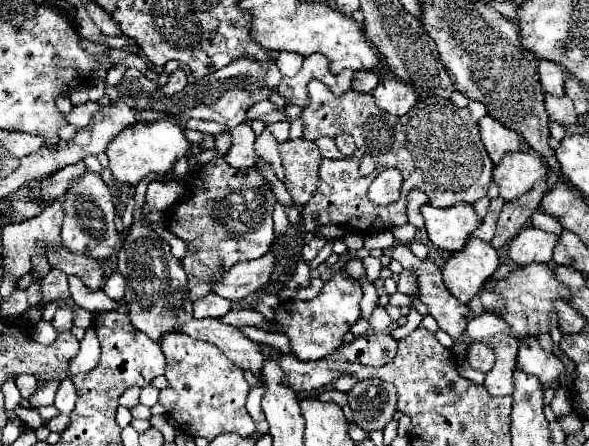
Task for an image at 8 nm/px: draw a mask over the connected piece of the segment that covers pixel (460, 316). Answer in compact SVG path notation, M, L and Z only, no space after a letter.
M395 245L393 247L393 259L397 259L407 271L413 271L415 273L415 277L417 277L417 289L419 289L419 299L427 305L429 315L437 321L439 329L445 331L447 335L451 335L453 339L459 339L461 333L465 331L467 321L469 321L469 309L467 309L467 305L463 305L461 301L457 301L445 289L445 283L443 283L443 277L441 277L441 269L431 259L419 259L419 257L415 257L411 253L409 245Z

